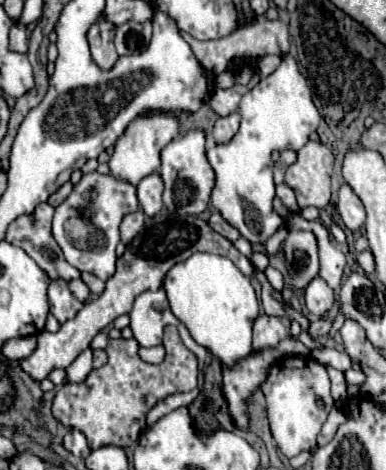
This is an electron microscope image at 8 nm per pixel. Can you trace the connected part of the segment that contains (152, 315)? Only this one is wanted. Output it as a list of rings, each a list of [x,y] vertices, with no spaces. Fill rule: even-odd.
[[[163,289],[141,293],[135,299],[135,305],[133,305],[129,317],[131,317],[133,337],[137,339],[137,343],[141,347],[161,345],[165,325],[175,325],[179,329],[179,335],[181,335],[185,347],[197,355],[197,359],[199,359],[199,371],[201,371],[201,377],[203,377],[207,349],[201,347],[201,345],[197,345],[193,341],[193,337],[189,335],[187,327],[171,313],[169,301],[167,301],[167,295],[165,295]]]

